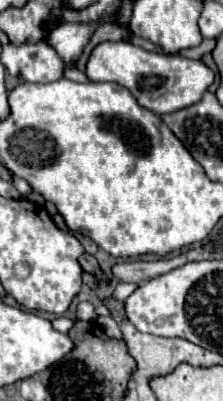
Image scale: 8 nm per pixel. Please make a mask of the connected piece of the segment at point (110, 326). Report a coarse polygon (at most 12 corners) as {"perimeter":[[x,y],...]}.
{"perimeter":[[111,316],[97,318],[109,338],[121,338],[119,324]]}

